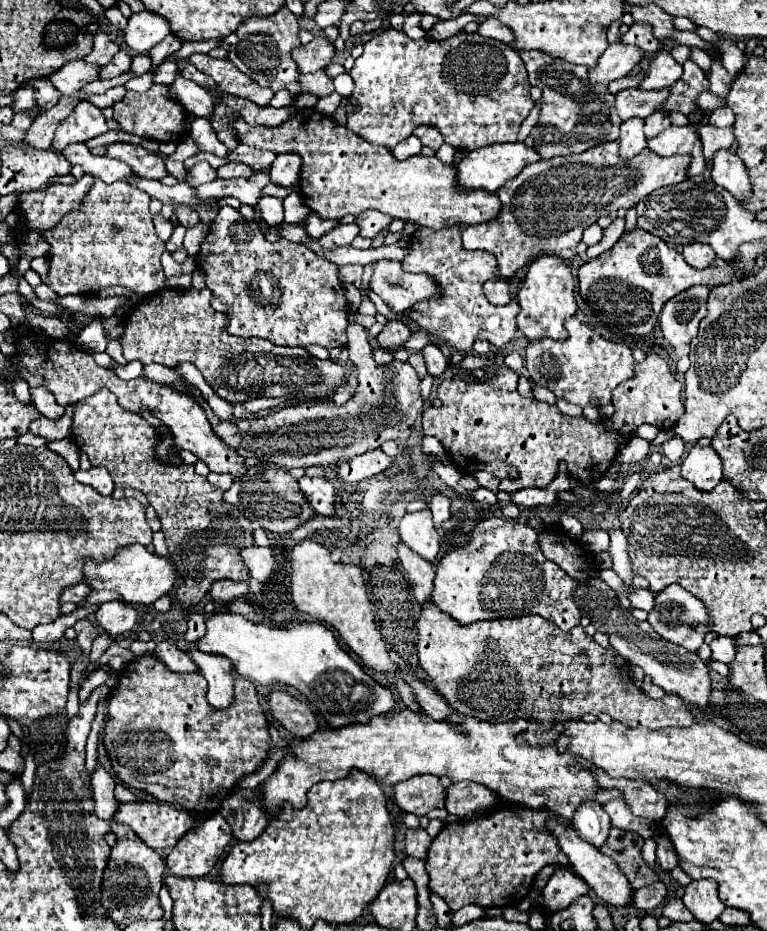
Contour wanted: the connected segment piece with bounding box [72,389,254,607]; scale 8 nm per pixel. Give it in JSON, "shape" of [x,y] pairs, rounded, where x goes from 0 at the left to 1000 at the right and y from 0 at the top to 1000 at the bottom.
{"shape":[[[133,418],[96,435],[94,469],[115,489],[120,502],[138,502],[151,523],[185,527],[203,547],[222,598],[232,613],[227,641],[237,652],[256,650],[284,622],[321,624],[326,620],[313,598],[313,588],[326,588],[331,583],[329,562],[305,542],[289,536],[289,527],[271,523],[274,519],[256,510],[250,499],[219,499],[201,493],[198,480],[203,480],[209,472],[206,463],[180,444],[162,441],[149,422]]]}

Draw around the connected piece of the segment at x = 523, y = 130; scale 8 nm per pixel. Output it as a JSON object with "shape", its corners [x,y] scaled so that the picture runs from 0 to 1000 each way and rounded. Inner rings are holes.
{"shape":[[[699,111],[695,117],[691,119],[688,126],[682,130],[675,144],[675,151],[683,153],[683,150],[691,145],[694,137],[700,133],[704,121],[704,112]]]}

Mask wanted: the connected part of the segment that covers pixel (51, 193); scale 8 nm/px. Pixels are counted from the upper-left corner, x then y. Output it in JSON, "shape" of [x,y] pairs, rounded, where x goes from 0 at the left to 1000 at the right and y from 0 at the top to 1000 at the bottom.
{"shape":[[[110,186],[107,192],[96,194],[94,199],[65,199],[63,203],[47,205],[47,207],[29,207],[23,224],[34,237],[39,237],[39,244],[57,250],[68,242],[73,242],[81,231],[96,227],[104,222],[107,212],[120,201],[123,190],[115,190]]]}

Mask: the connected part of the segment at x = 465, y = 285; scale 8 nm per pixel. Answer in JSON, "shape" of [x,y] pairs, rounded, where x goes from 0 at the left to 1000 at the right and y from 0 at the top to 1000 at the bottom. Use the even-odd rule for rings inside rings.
{"shape":[[[597,242],[592,244],[579,244],[579,246],[555,246],[555,244],[548,244],[540,252],[542,257],[548,257],[548,263],[542,261],[535,272],[527,276],[524,280],[524,287],[535,293],[561,293],[568,302],[571,302],[571,308],[576,310],[576,319],[574,321],[558,321],[558,323],[550,323],[550,325],[542,325],[537,332],[532,332],[532,336],[537,338],[537,343],[558,358],[558,360],[566,360],[566,362],[574,362],[579,364],[587,373],[597,375],[600,379],[613,379],[615,377],[615,371],[621,364],[636,364],[641,371],[647,373],[657,373],[660,368],[668,366],[668,362],[673,360],[673,338],[678,334],[678,328],[675,325],[662,325],[657,330],[647,330],[641,328],[634,317],[628,315],[628,306],[639,300],[639,298],[647,298],[647,276],[636,270],[610,270],[602,265],[602,248]]]}

